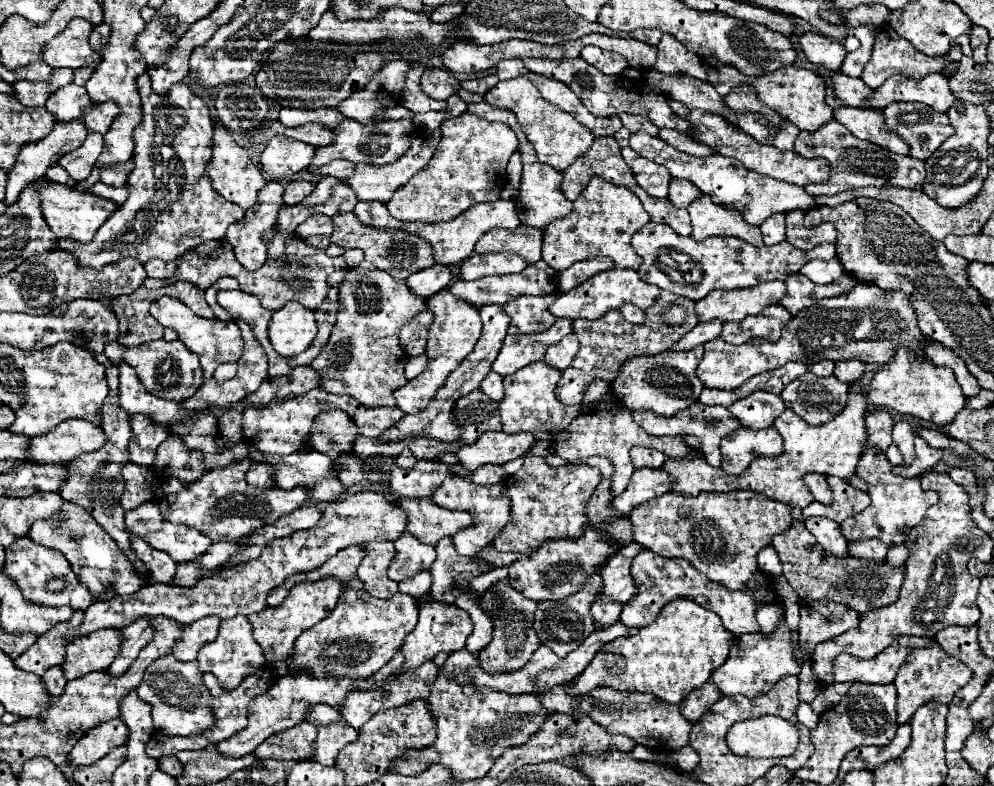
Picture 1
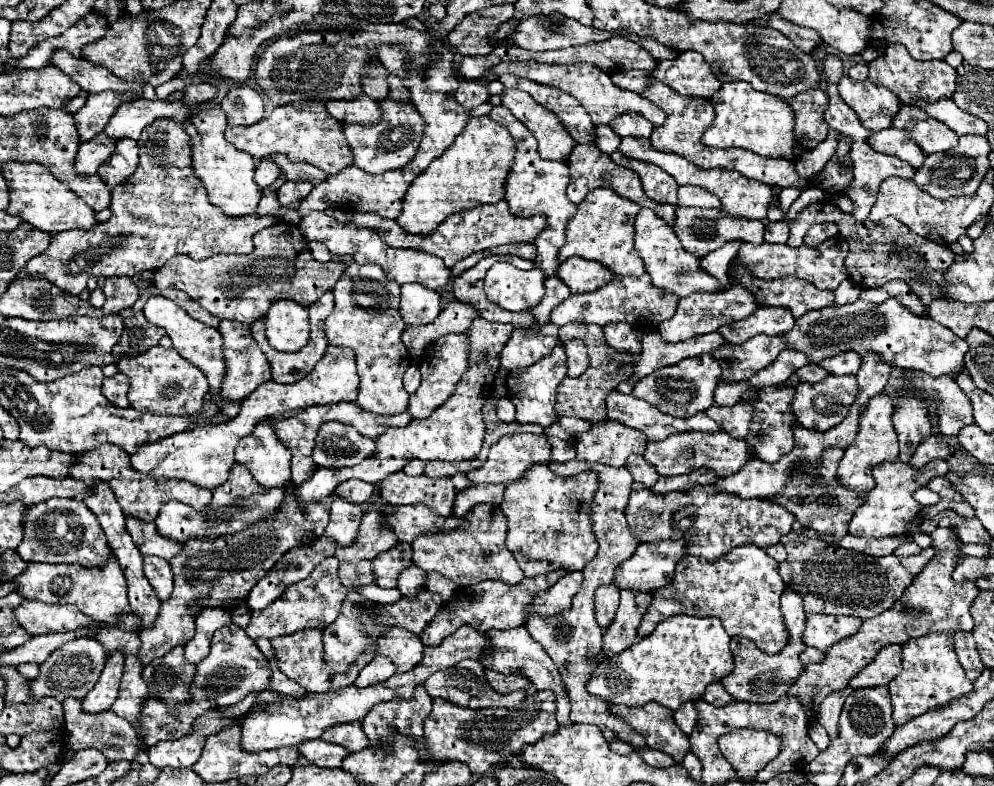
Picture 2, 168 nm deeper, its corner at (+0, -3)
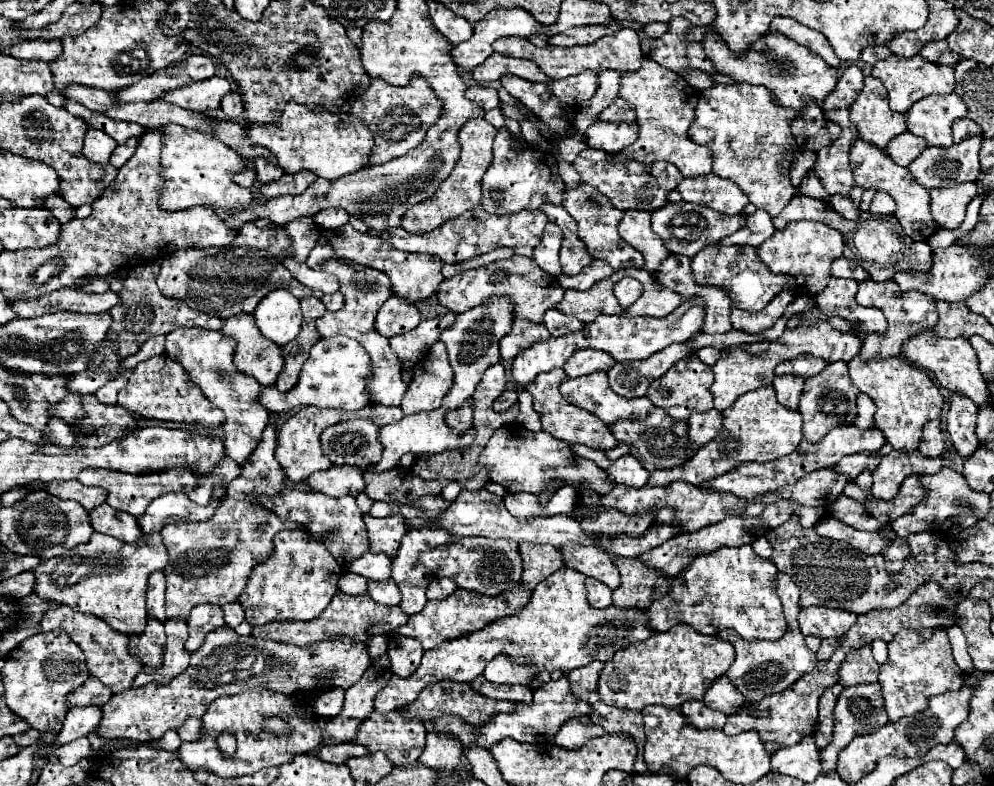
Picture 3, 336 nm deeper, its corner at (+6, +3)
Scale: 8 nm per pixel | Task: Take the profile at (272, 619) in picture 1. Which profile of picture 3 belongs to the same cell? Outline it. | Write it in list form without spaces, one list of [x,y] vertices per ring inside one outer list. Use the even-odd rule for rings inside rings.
[[[285,529],[275,535],[271,555],[253,567],[237,603],[243,607],[245,619],[251,625],[265,625],[269,621],[311,621],[311,617],[319,617],[331,603],[341,571],[343,567],[327,547],[315,541],[305,529]]]

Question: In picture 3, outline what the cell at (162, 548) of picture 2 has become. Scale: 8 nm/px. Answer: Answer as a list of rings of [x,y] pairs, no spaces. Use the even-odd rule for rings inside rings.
[[[107,503],[91,509],[89,521],[95,531],[117,537],[121,541],[135,541],[135,537],[143,537],[143,531],[139,529],[135,517],[131,517],[129,513],[117,511]]]

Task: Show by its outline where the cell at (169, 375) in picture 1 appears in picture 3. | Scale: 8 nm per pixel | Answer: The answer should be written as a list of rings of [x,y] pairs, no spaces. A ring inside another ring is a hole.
[[[159,355],[137,365],[127,385],[119,391],[119,405],[143,419],[201,425],[205,429],[217,429],[225,423],[223,411],[215,409],[215,405],[211,405],[195,385],[189,385],[185,369],[167,355]]]

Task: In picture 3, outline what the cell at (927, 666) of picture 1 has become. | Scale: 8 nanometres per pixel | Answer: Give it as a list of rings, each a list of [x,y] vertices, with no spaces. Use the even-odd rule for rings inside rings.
[[[903,629],[889,643],[889,659],[881,665],[879,673],[879,685],[883,689],[889,721],[899,721],[901,717],[925,711],[929,697],[961,689],[961,683],[963,675],[953,659],[951,643],[943,629],[935,629],[929,641],[923,641],[913,629]]]

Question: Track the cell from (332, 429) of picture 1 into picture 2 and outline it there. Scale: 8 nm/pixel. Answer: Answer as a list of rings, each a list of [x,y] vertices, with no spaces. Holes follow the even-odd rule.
[[[329,421],[317,431],[313,461],[319,467],[353,467],[375,451],[373,439],[363,437],[351,425]]]

